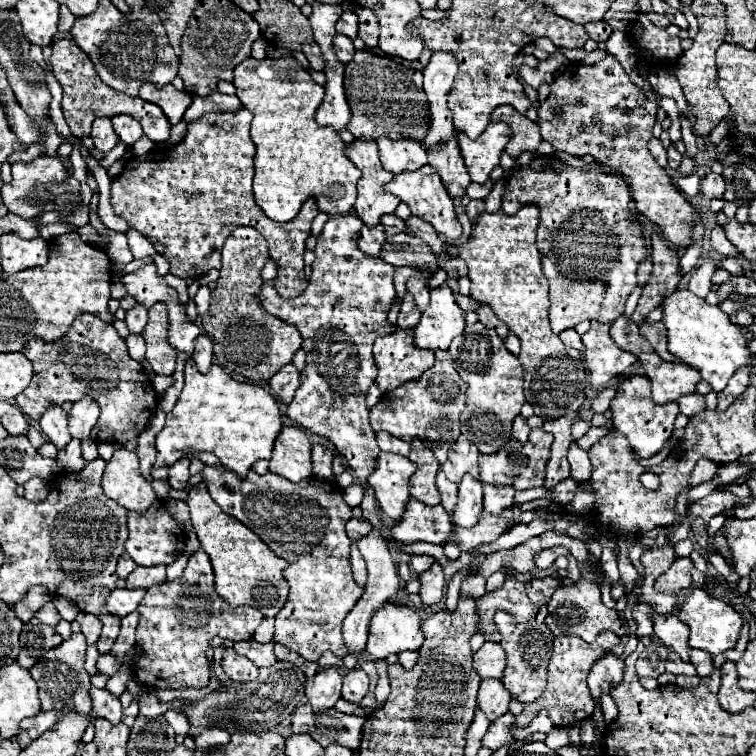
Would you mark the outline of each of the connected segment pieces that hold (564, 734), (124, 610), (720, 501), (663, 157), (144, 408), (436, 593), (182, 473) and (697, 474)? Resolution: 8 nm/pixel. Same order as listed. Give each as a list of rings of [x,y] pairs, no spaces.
[[[555,727],[544,741],[551,750],[556,750],[562,746],[569,744],[569,734],[567,728]]]
[[[115,588],[109,594],[109,598],[107,598],[107,612],[123,618],[123,616],[127,616],[129,612],[133,612],[141,604],[143,596],[145,596],[143,588],[135,588],[135,590]]]
[[[715,490],[709,496],[705,496],[705,498],[697,500],[697,502],[693,502],[693,504],[689,504],[687,518],[689,518],[689,522],[693,522],[695,518],[709,520],[711,516],[721,514],[721,512],[727,514],[727,516],[733,516],[735,514],[733,512],[735,502],[737,502],[737,496],[733,496],[731,492],[727,492],[727,490]]]
[[[659,138],[649,140],[649,152],[657,160],[659,166],[663,166],[663,168],[667,166],[667,150],[665,150],[665,146],[663,146],[663,142]]]
[[[81,314],[69,328],[67,336],[55,344],[29,340],[23,348],[23,354],[33,362],[35,376],[29,388],[25,388],[15,400],[19,408],[35,422],[49,404],[91,398],[101,408],[101,416],[95,424],[95,440],[127,442],[139,438],[157,410],[157,394],[153,386],[139,384],[149,382],[143,366],[131,360],[127,346],[119,338],[113,324],[107,324],[93,314]]]
[[[435,562],[427,572],[423,572],[421,576],[421,590],[419,590],[419,596],[421,600],[431,606],[431,604],[437,604],[441,602],[443,598],[443,568],[439,562]]]
[[[181,458],[179,462],[175,462],[171,468],[169,468],[169,486],[175,488],[175,490],[185,490],[187,488],[187,480],[189,480],[189,464],[191,464],[191,458]]]
[[[707,458],[699,460],[697,466],[695,466],[695,470],[693,470],[693,474],[691,474],[691,484],[697,486],[697,484],[701,484],[701,482],[711,480],[713,474],[717,472],[717,468],[719,468],[717,462],[711,462],[711,460],[707,460]]]

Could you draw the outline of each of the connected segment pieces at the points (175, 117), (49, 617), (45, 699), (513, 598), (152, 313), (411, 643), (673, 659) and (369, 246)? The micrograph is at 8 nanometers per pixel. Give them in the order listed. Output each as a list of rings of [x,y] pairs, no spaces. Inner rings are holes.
[[[153,82],[141,86],[139,98],[157,104],[165,112],[165,116],[169,118],[171,124],[181,122],[187,106],[193,100],[187,90],[177,90],[173,84],[167,84],[163,88],[157,88],[157,86],[153,86]]]
[[[47,602],[37,614],[35,614],[43,624],[49,624],[49,626],[57,626],[61,622],[61,616],[57,612],[57,608],[53,606],[53,602]]]
[[[81,632],[73,634],[69,640],[63,640],[59,646],[51,648],[33,668],[31,674],[39,686],[39,698],[43,710],[61,710],[63,706],[75,706],[79,714],[91,712],[91,698],[89,698],[89,674],[83,668],[85,664],[85,650],[87,642]]]
[[[505,566],[505,584],[499,590],[489,592],[477,600],[479,632],[483,632],[486,641],[501,641],[493,619],[497,610],[509,612],[519,622],[529,622],[537,614],[537,606],[527,596],[525,582],[517,580],[515,570],[509,566]]]
[[[155,304],[148,309],[148,322],[143,330],[147,342],[147,362],[155,374],[173,374],[177,350],[167,340],[167,304]]]
[[[387,602],[371,616],[367,654],[375,660],[405,650],[419,650],[421,644],[421,620],[411,606]]]
[[[671,652],[671,656],[667,658],[665,670],[671,674],[685,674],[685,676],[695,676],[695,666],[691,662],[683,662],[675,652]]]
[[[379,224],[379,228],[363,226],[361,238],[359,238],[359,248],[363,252],[367,252],[369,256],[379,256],[381,250],[383,250],[385,240],[387,240],[387,234],[385,234],[385,228],[381,224]]]

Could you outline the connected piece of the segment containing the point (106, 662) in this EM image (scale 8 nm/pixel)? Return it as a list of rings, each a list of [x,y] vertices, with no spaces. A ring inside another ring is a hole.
[[[101,654],[97,660],[97,668],[101,670],[101,674],[115,676],[115,674],[121,670],[121,662],[119,662],[113,654]]]

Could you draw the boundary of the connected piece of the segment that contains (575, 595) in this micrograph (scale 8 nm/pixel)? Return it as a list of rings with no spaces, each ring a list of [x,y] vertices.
[[[581,576],[579,582],[573,582],[555,590],[555,594],[549,600],[549,614],[545,624],[555,636],[561,636],[561,634],[579,636],[585,642],[593,642],[601,630],[611,630],[617,636],[627,636],[627,628],[621,622],[617,610],[611,610],[601,602],[599,584],[591,580],[591,576]]]

